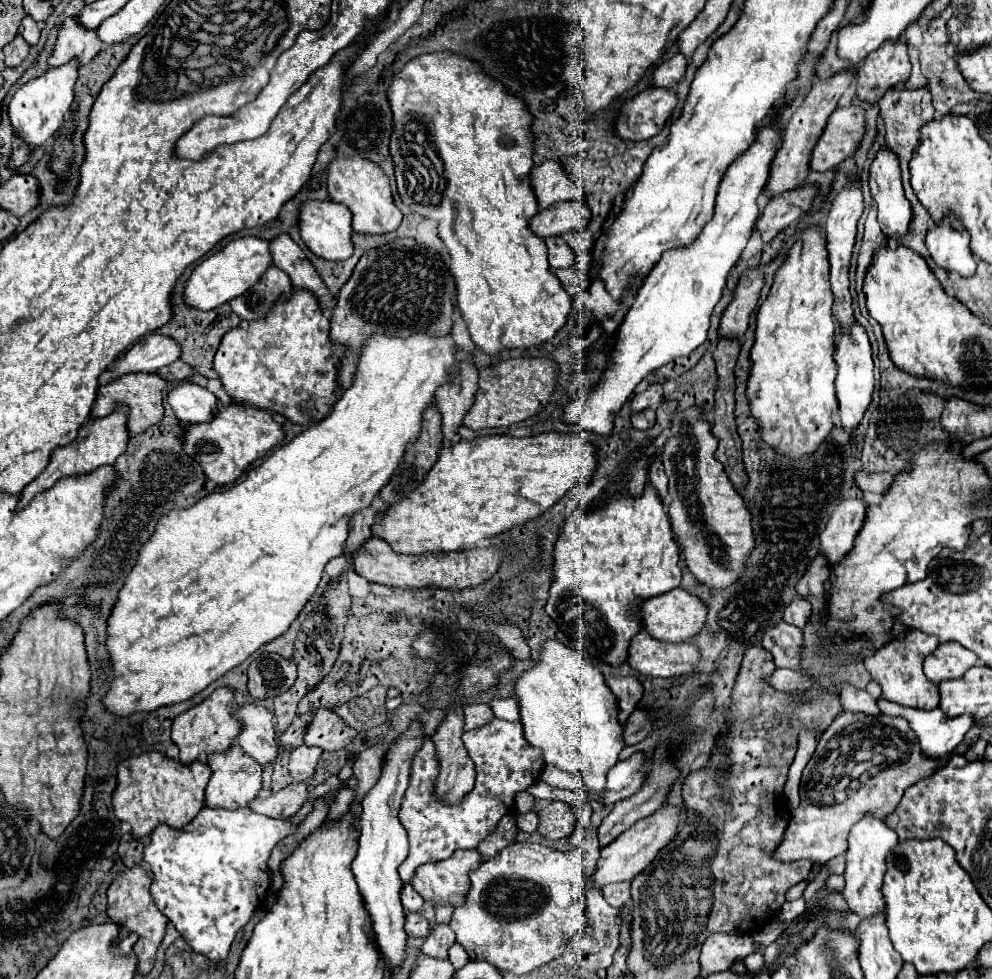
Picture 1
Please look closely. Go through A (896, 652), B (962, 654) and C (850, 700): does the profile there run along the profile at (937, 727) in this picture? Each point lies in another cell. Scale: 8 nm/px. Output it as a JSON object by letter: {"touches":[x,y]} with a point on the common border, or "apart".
{"A":{"touches":[908,706]},"B":"apart","C":{"touches":[878,707]}}

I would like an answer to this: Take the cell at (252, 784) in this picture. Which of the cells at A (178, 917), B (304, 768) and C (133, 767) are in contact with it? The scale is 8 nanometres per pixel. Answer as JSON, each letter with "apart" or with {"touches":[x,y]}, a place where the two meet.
{"A":{"touches":[226,809]},"B":"apart","C":{"touches":[208,782]}}

